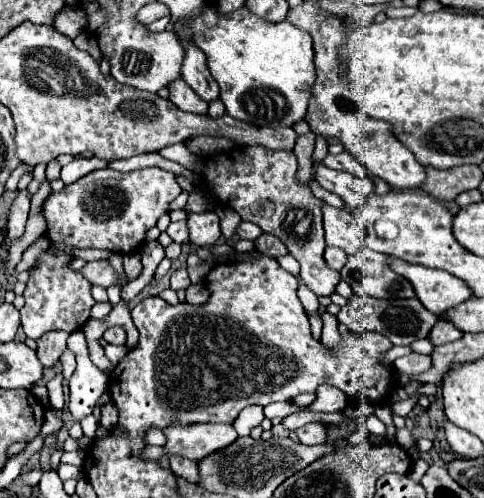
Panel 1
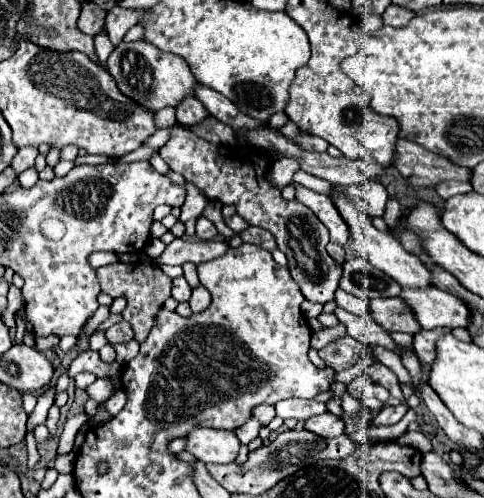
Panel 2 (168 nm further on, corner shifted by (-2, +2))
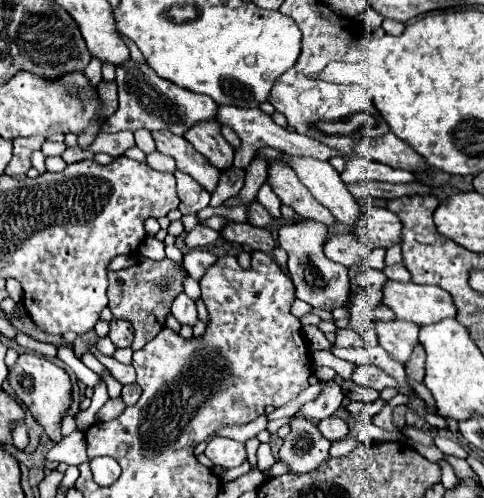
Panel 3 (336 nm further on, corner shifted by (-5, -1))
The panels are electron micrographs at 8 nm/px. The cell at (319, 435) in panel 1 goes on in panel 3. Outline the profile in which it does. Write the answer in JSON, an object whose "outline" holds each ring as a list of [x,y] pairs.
{"outline":[[[328,417],[318,421],[318,429],[328,441],[338,441],[348,435],[348,425],[340,417]]]}

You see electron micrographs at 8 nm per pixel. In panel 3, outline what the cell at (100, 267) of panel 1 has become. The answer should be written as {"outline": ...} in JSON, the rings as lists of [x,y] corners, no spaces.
{"outline":[[[168,259],[142,261],[122,271],[110,271],[108,281],[108,307],[114,313],[114,319],[126,319],[134,325],[132,349],[138,351],[164,327],[172,299],[182,291],[182,273]]]}

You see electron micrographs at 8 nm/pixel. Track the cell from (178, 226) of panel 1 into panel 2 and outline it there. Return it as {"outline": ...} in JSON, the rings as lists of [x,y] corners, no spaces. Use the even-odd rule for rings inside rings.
{"outline":[[[185,182],[185,190],[187,190],[187,196],[185,196],[185,202],[181,206],[181,216],[179,216],[181,222],[187,222],[189,218],[199,218],[201,212],[203,212],[203,208],[209,202],[205,198],[205,194],[201,194],[199,188],[193,186],[191,182]],[[203,198],[205,198],[205,204],[203,204]]]}

